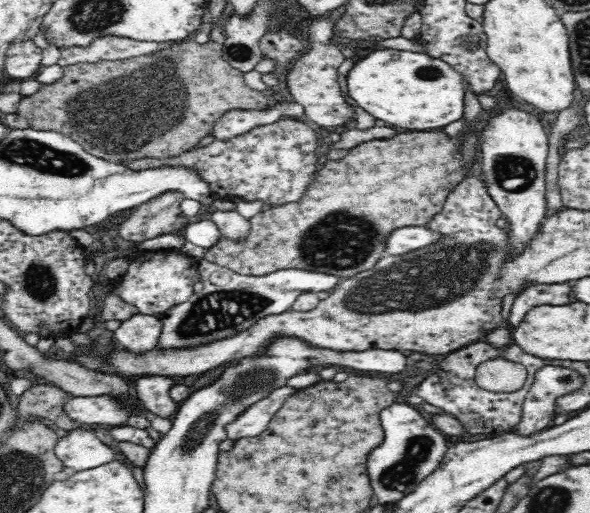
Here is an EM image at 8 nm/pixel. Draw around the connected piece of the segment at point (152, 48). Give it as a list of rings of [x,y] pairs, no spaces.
[[[106,35],[97,37],[88,46],[69,46],[61,49],[58,64],[68,67],[71,64],[95,63],[99,60],[119,61],[132,57],[146,56],[165,49],[167,43],[137,41],[127,37]]]

